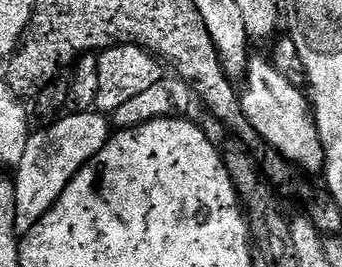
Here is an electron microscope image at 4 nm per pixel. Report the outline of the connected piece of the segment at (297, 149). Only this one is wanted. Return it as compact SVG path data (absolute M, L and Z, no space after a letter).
M252 56L248 60L243 83L244 85L241 85L243 110L249 123L257 127L257 135L261 135L271 148L277 150L288 161L292 163L300 161L307 169L322 170L325 165L323 147L315 126L308 94L302 89L293 87L292 83L271 65L266 56Z

